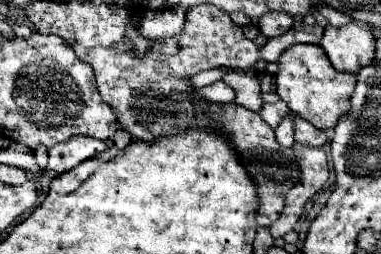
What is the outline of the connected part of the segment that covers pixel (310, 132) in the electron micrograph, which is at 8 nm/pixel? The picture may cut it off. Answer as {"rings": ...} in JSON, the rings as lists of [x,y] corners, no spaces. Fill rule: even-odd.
{"rings":[[[295,117],[293,125],[295,125],[295,141],[297,143],[309,145],[309,147],[323,147],[327,143],[325,131],[319,131],[317,127],[313,127],[307,121],[303,121],[301,117]]]}

